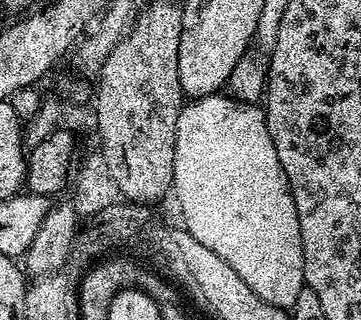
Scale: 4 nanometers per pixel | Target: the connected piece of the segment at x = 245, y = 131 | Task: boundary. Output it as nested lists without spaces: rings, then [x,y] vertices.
[[[225,93],[205,95],[201,99],[186,102],[177,122],[175,141],[175,165],[173,186],[181,193],[185,215],[199,245],[207,245],[227,265],[238,269],[245,267],[277,267],[277,279],[281,283],[304,284],[303,249],[299,233],[299,213],[291,197],[283,165],[279,165],[279,153],[267,133],[265,112],[260,106],[240,103]]]

